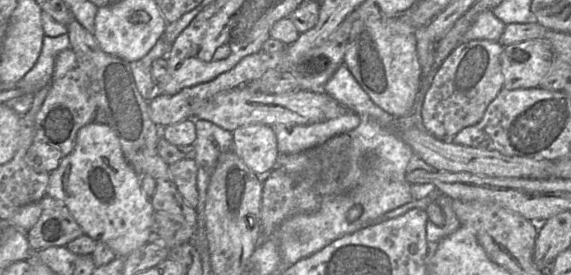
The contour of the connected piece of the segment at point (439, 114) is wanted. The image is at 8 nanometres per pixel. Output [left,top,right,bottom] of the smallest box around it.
[421,39,504,141]

